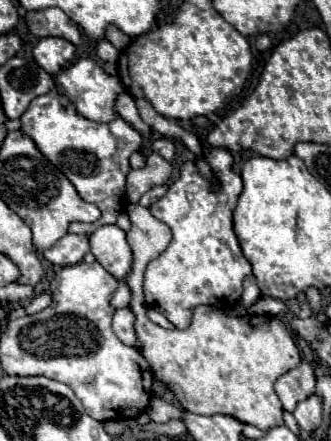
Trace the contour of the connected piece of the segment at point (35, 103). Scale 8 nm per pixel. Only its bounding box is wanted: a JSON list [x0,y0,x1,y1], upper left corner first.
[21,87,141,235]

